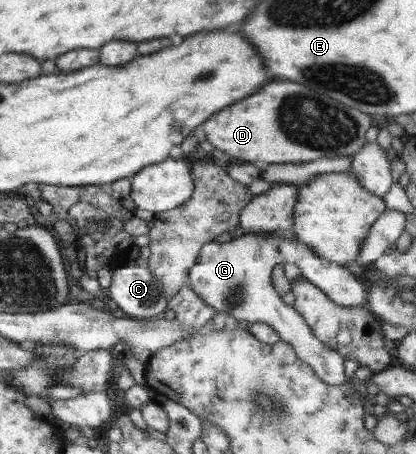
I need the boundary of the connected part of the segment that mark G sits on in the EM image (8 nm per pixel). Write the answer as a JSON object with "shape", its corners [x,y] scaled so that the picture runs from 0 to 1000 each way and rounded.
{"shape":[[[591,515],[575,524],[555,526],[550,533],[510,533],[495,535],[486,544],[486,557],[476,566],[476,579],[457,593],[457,628],[466,639],[502,670],[519,678],[522,687],[543,687],[572,707],[591,707],[596,714],[606,709],[635,709],[649,714],[675,742],[678,749],[702,758],[707,771],[714,773],[716,786],[745,802],[755,811],[764,828],[779,837],[784,846],[803,846],[822,850],[832,844],[832,808],[827,808],[827,784],[813,778],[805,769],[788,764],[776,751],[764,747],[750,722],[740,714],[731,714],[733,703],[716,685],[692,681],[683,663],[675,663],[675,652],[666,645],[666,637],[656,628],[656,601],[663,584],[690,579],[712,579],[726,604],[748,623],[755,623],[764,634],[784,645],[810,670],[827,676],[856,676],[885,672],[885,639],[861,615],[832,595],[832,586],[817,579],[803,579],[791,570],[779,570],[750,551],[750,546],[716,526],[709,518],[704,526],[668,522],[668,515],[654,522],[630,522],[630,515]]]}

